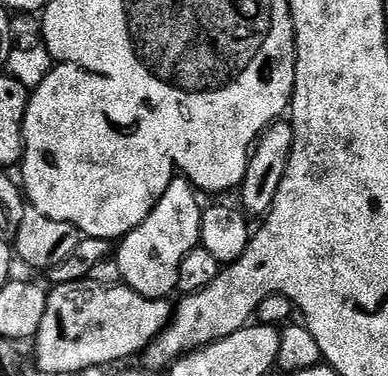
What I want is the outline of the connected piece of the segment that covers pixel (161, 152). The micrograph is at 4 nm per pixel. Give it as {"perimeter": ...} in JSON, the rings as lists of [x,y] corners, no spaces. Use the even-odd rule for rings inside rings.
{"perimeter":[[[58,63],[51,66],[43,75],[46,76],[39,81],[38,88],[33,88],[30,104],[24,117],[26,151],[22,155],[20,164],[20,172],[22,171],[20,183],[24,188],[25,198],[33,210],[44,213],[44,217],[52,217],[52,221],[71,223],[73,227],[82,232],[83,236],[100,237],[111,241],[121,240],[129,231],[136,229],[136,225],[140,225],[144,221],[144,217],[148,217],[148,213],[152,213],[152,209],[158,204],[160,197],[164,197],[170,182],[176,178],[174,158],[170,152],[170,141],[166,138],[166,131],[159,123],[158,116],[154,114],[149,103],[109,74],[97,75],[91,71],[85,71],[75,63]]]}

